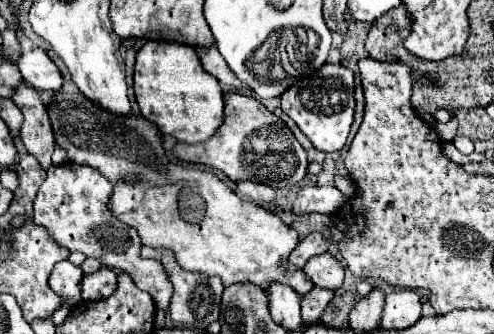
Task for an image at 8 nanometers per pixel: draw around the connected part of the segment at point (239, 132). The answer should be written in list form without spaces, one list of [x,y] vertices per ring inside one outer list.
[[[243,92],[225,94],[223,124],[201,144],[177,142],[173,154],[191,164],[207,164],[225,172],[233,182],[251,180],[273,188],[293,188],[307,174],[307,152],[297,142],[287,124],[269,112],[255,96]]]

